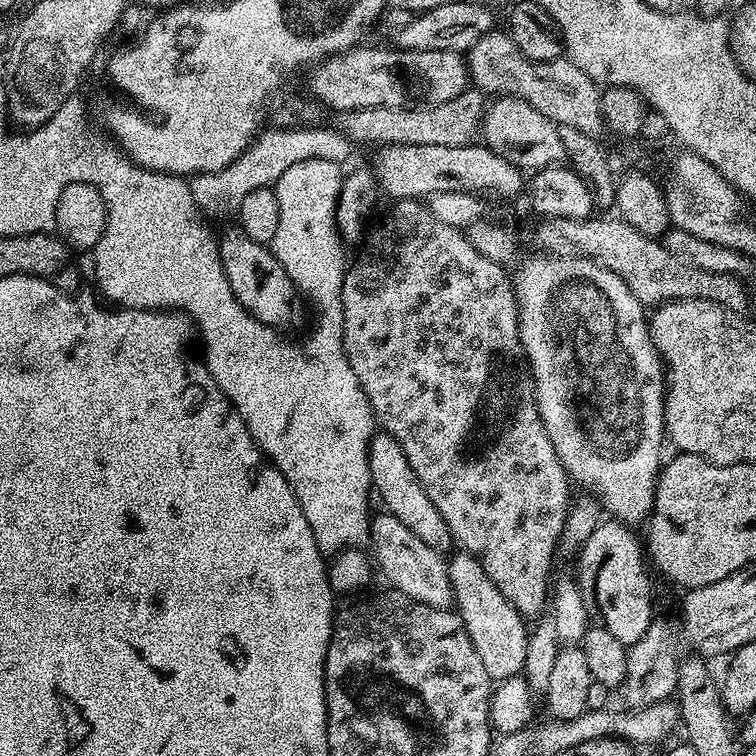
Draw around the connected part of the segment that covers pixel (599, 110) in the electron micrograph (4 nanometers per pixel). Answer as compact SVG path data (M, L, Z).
M493 30L472 43L466 61L469 81L483 93L514 96L534 106L557 126L574 126L574 130L597 138L605 135L601 89L572 60L531 60L518 50L507 31Z

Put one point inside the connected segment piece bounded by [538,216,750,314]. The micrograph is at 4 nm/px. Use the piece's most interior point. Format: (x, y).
(655, 276)

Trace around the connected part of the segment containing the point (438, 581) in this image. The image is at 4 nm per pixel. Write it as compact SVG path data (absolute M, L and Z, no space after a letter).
M386 510L373 515L370 520L370 545L372 544L371 555L374 557L375 567L389 580L395 591L406 594L426 606L435 608L451 609L454 601L452 599L452 587L448 577L448 566L445 557L436 552L418 534L406 530L398 518L394 518Z

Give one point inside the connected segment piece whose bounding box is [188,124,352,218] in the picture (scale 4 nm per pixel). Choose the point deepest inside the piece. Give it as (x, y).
(273, 152)

